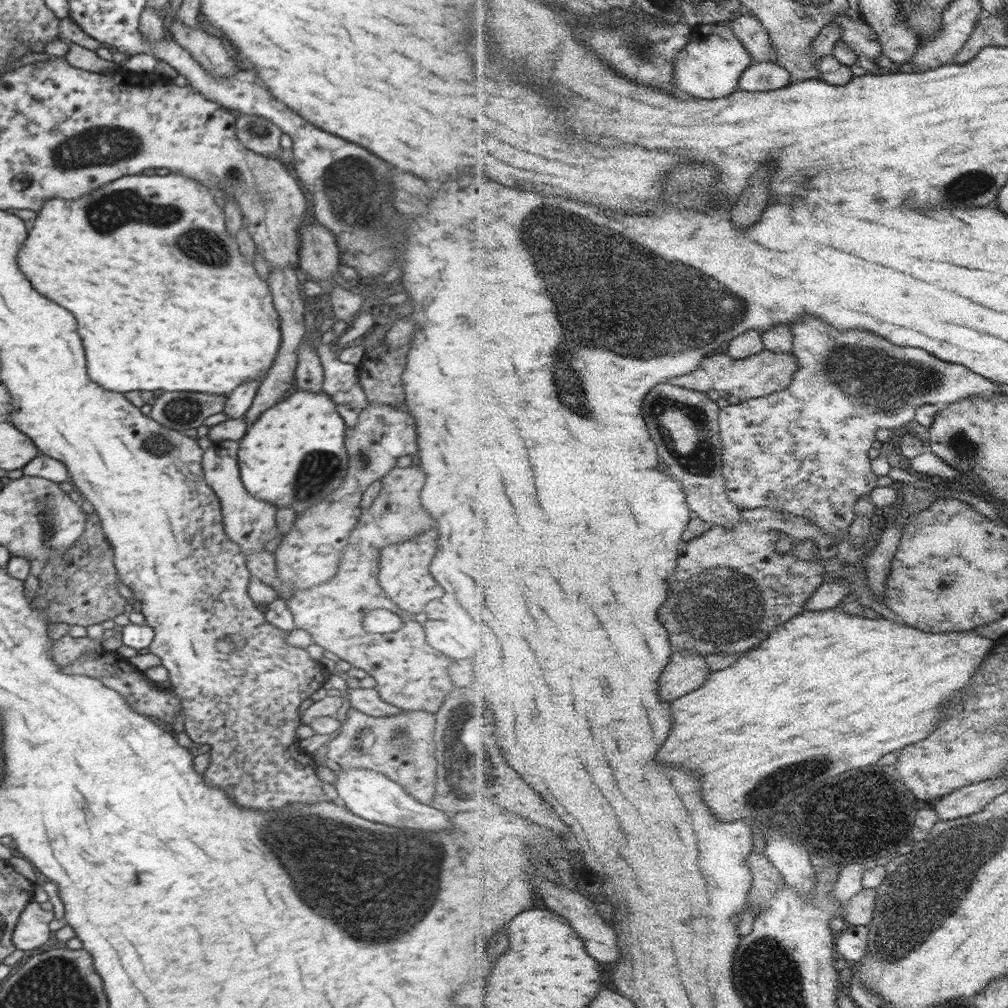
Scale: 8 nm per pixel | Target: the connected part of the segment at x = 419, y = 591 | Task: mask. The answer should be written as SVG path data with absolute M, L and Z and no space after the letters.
M422 534L422 536L416 536L414 540L390 544L380 552L379 585L386 590L388 598L392 598L406 612L412 612L412 614L422 612L430 600L442 598L444 594L428 570L436 554L436 546L438 546L436 538L430 538L430 534Z

